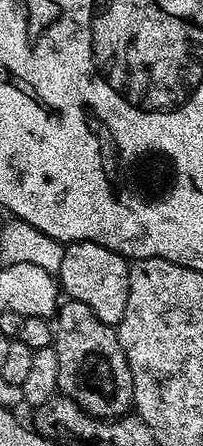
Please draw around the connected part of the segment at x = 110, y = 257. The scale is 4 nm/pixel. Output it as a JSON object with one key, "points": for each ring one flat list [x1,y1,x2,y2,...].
{"points":[[73,241,64,245,58,284,71,300,86,303,86,307,90,307,90,311,94,311,102,323,116,327,122,315,126,315,129,268,129,262,121,253,105,245,93,241]]}

